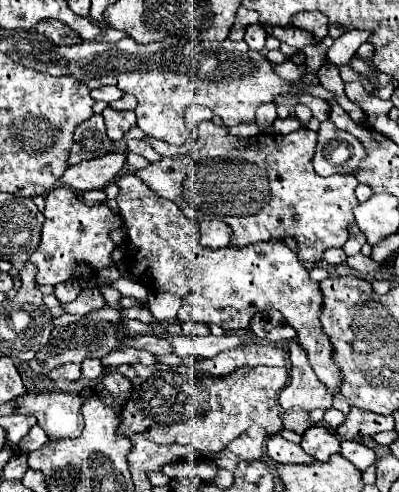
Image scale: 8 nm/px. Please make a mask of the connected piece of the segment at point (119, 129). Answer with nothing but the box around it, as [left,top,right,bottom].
[102,106,136,140]

